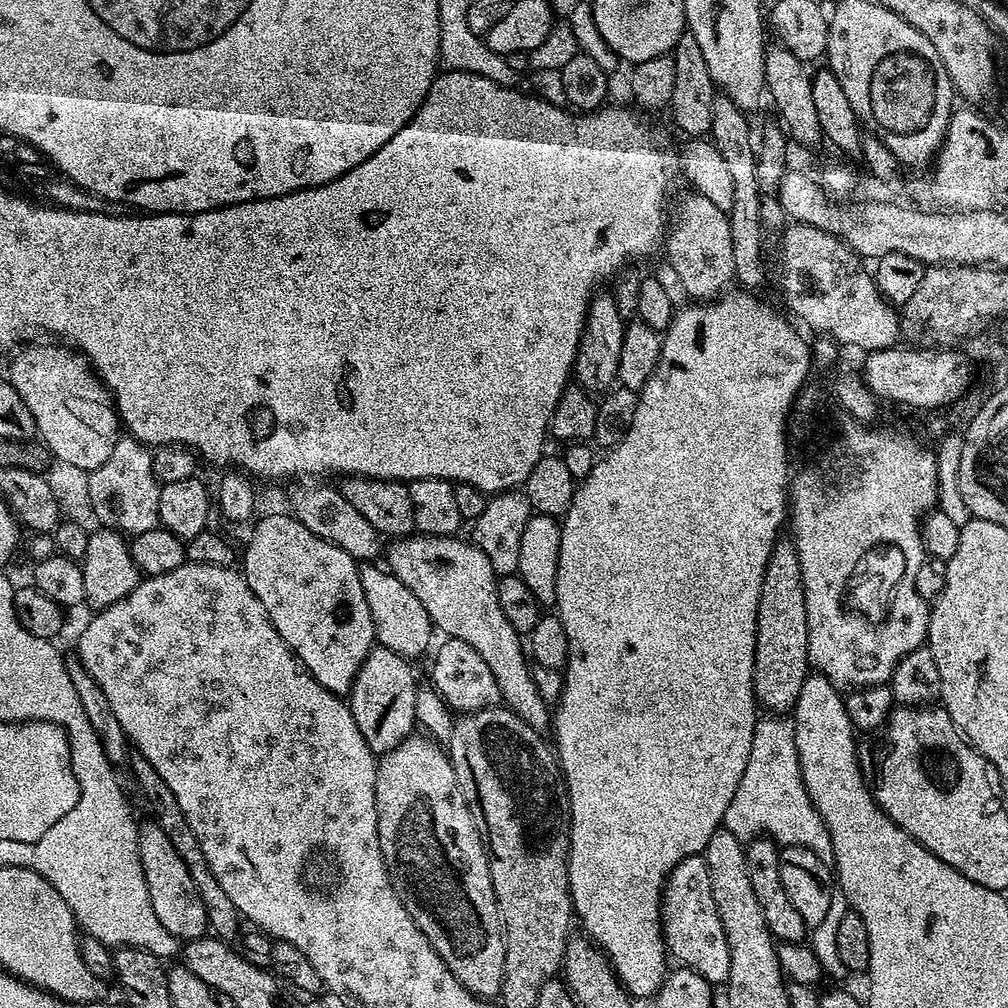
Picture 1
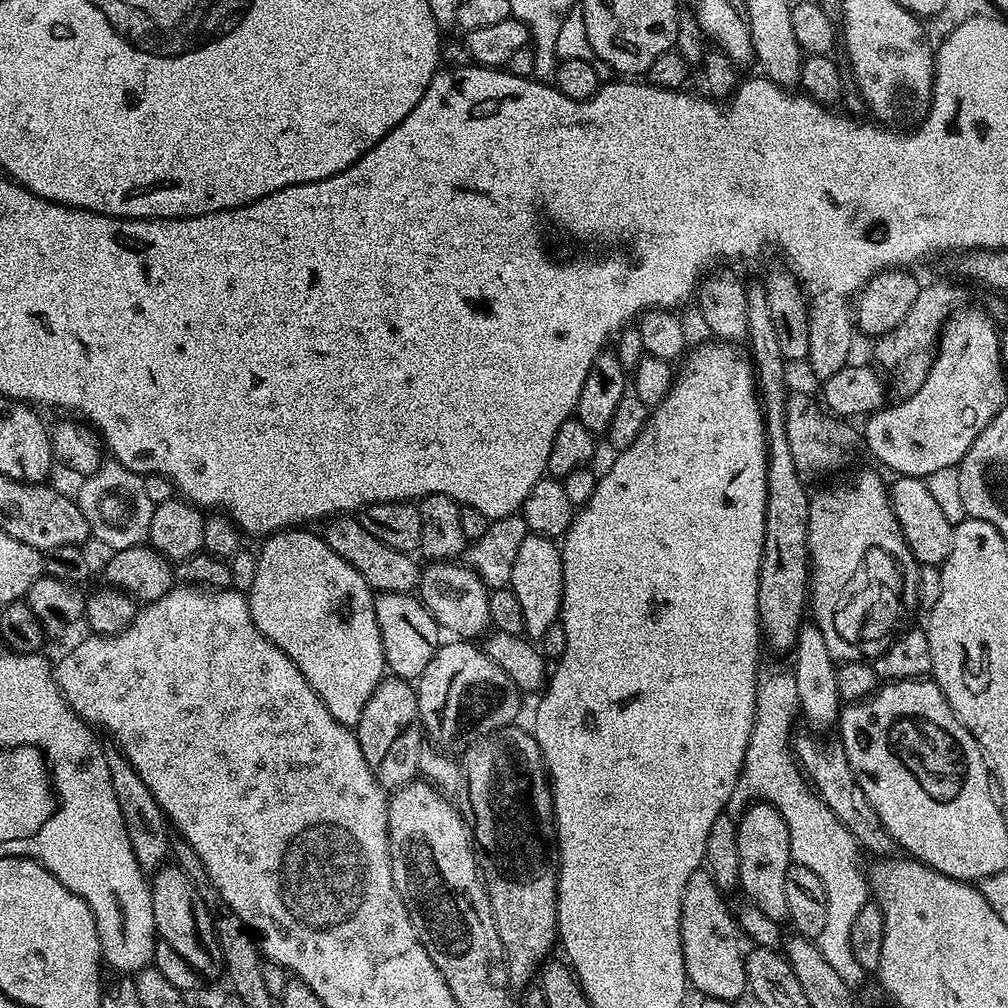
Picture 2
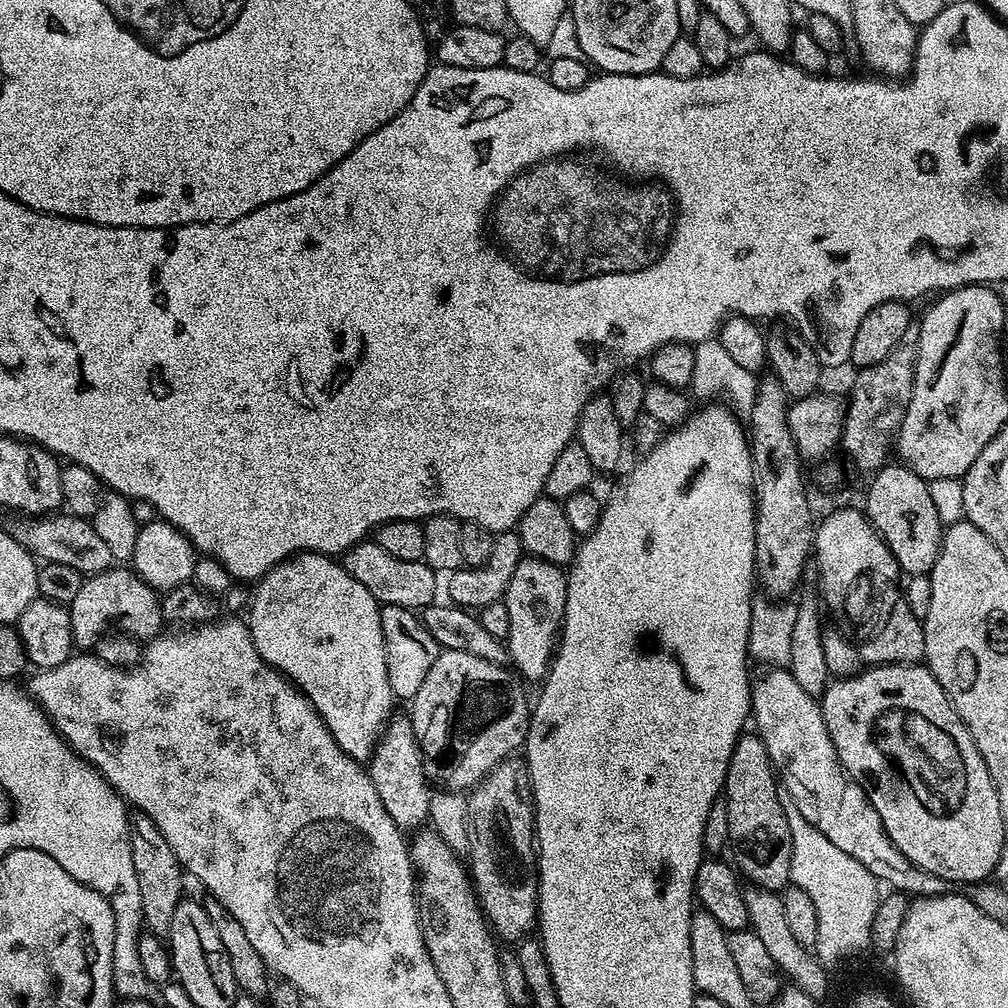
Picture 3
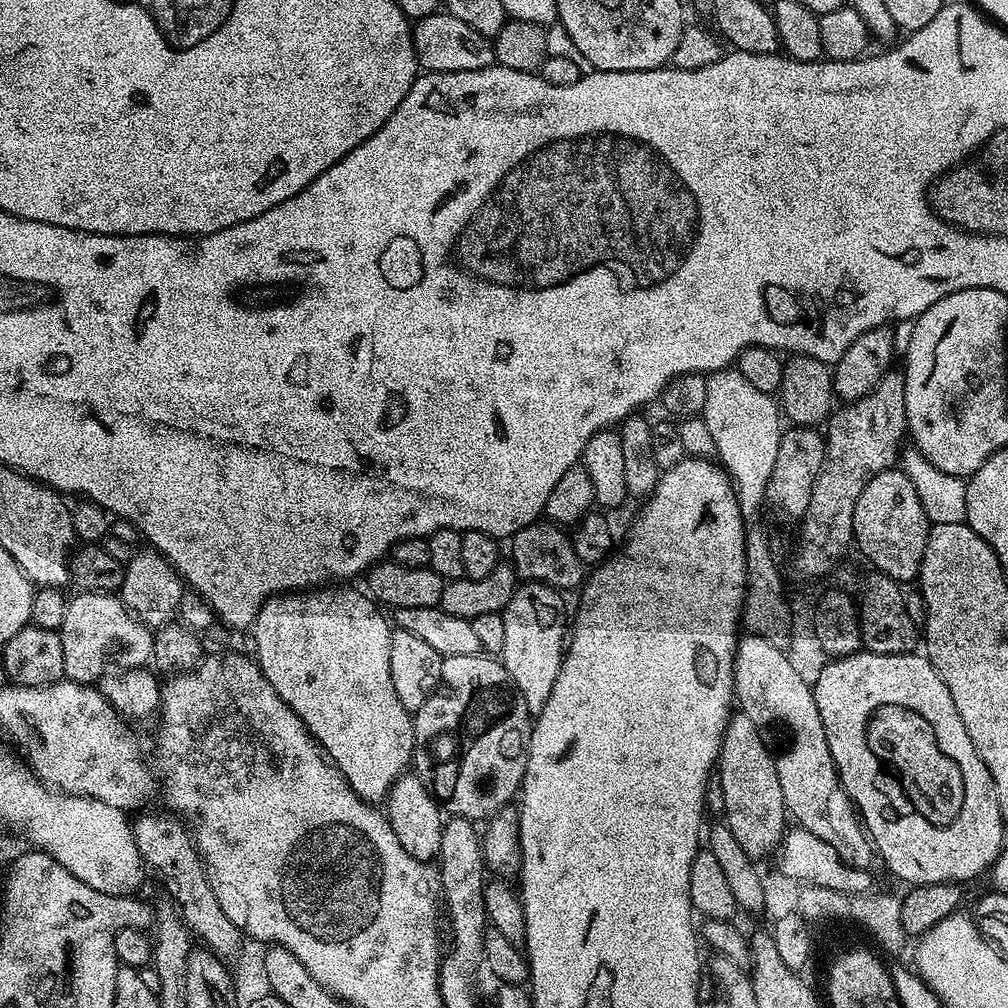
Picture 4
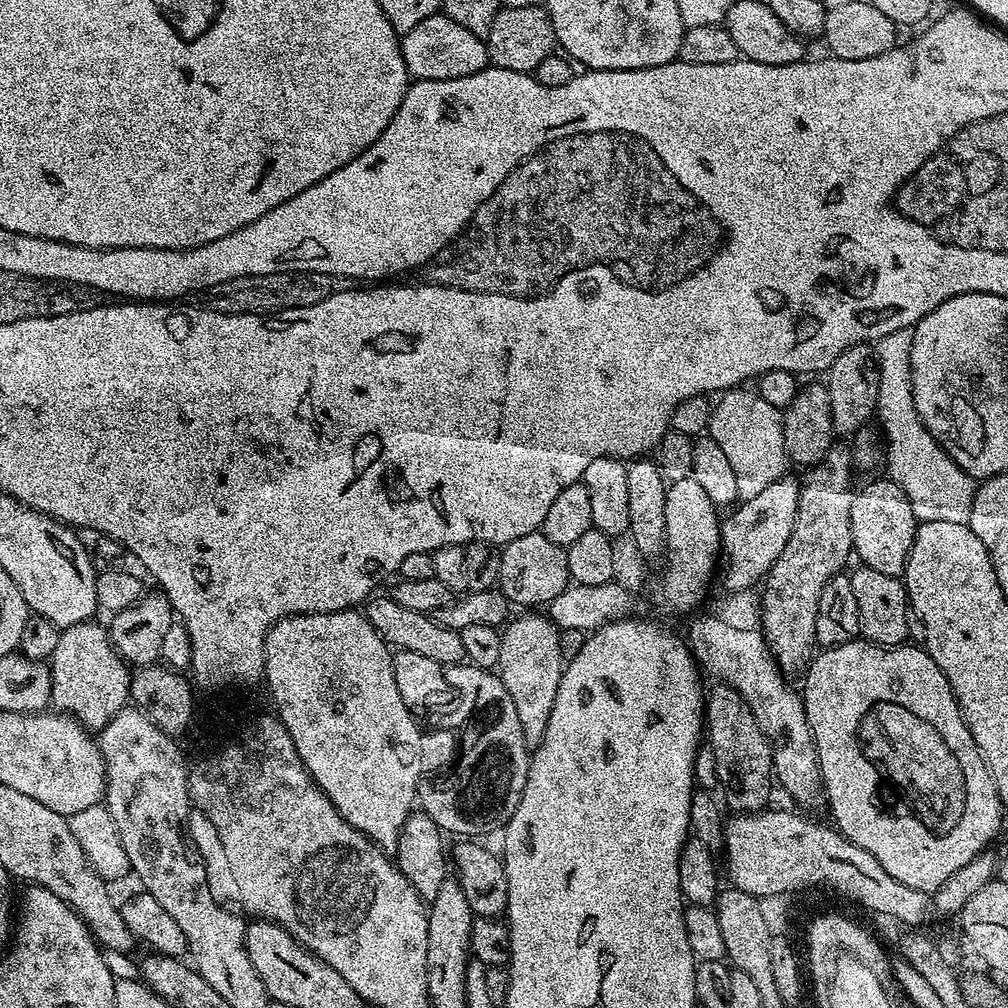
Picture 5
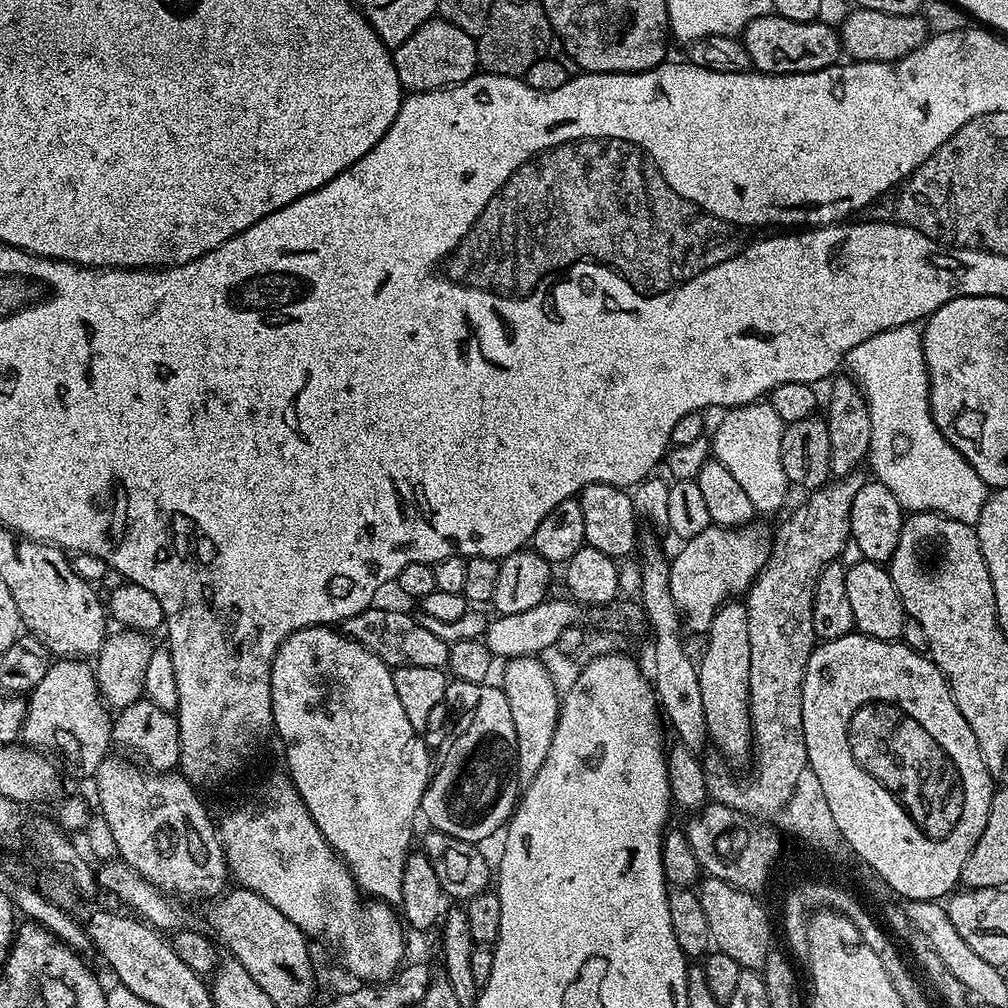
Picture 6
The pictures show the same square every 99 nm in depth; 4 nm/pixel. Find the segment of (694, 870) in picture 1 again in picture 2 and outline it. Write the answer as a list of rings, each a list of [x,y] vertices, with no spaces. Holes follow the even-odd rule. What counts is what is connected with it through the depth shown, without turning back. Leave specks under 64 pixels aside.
[[[701,870],[694,873],[682,894],[682,914],[680,915],[680,937],[682,938],[682,958],[686,966],[689,985],[701,992],[701,997],[710,1000],[735,1002],[740,995],[748,992],[748,979],[744,969],[745,949],[740,949],[742,933],[734,919],[733,909],[728,909],[724,901],[725,893],[716,887],[711,872]]]

